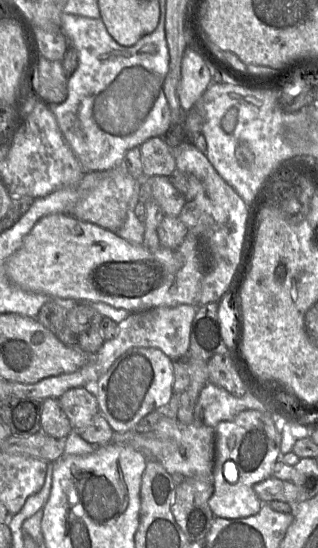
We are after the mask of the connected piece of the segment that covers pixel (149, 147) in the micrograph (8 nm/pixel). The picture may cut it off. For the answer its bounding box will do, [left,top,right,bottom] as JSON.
[140,137,176,176]

